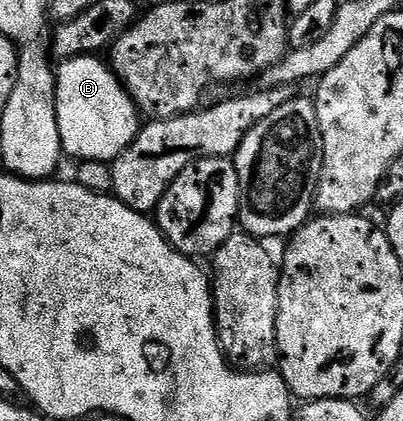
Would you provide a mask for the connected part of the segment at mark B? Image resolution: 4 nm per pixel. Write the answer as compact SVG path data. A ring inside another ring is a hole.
M102 56L68 57L55 75L55 110L63 152L79 161L114 162L141 128L139 106Z

